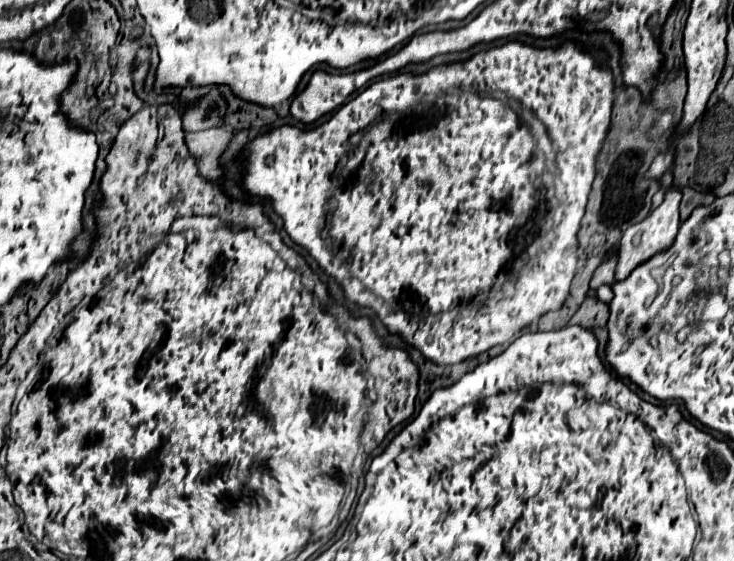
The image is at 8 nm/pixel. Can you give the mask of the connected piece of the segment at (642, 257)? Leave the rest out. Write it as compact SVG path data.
M670 187L668 193L664 195L662 205L656 207L644 221L632 225L624 233L624 237L620 239L620 263L618 263L618 269L616 269L616 281L626 279L636 265L650 259L660 249L666 249L666 247L672 245L672 241L674 241L674 237L678 233L678 225L680 225L680 199L682 199L680 191L682 191L680 187Z

